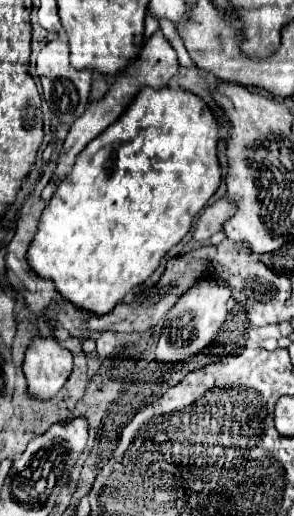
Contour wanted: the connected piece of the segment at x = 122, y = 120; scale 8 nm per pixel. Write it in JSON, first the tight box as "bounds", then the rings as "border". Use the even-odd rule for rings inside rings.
{"bounds":[27,87,221,315],"border":[[[165,87],[161,91],[155,89],[141,89],[141,93],[135,97],[135,101],[127,107],[127,111],[123,113],[123,117],[119,117],[119,121],[115,121],[115,125],[111,125],[107,131],[103,131],[99,137],[95,137],[75,159],[75,165],[71,169],[71,173],[67,173],[67,177],[57,185],[49,205],[41,211],[39,217],[39,229],[31,241],[31,247],[27,251],[27,259],[29,259],[29,267],[35,271],[35,275],[43,277],[43,279],[51,279],[55,283],[55,289],[59,289],[61,297],[71,301],[75,307],[89,311],[89,313],[97,313],[97,315],[105,315],[109,313],[119,301],[123,301],[123,297],[137,285],[143,285],[151,273],[159,267],[161,259],[165,257],[165,253],[175,247],[191,229],[193,225],[193,217],[205,207],[205,203],[213,197],[213,193],[217,191],[219,183],[221,183],[221,167],[217,163],[217,133],[219,133],[219,123],[213,117],[213,113],[209,111],[209,107],[193,93],[183,91],[183,89],[173,89],[173,87]]]}

